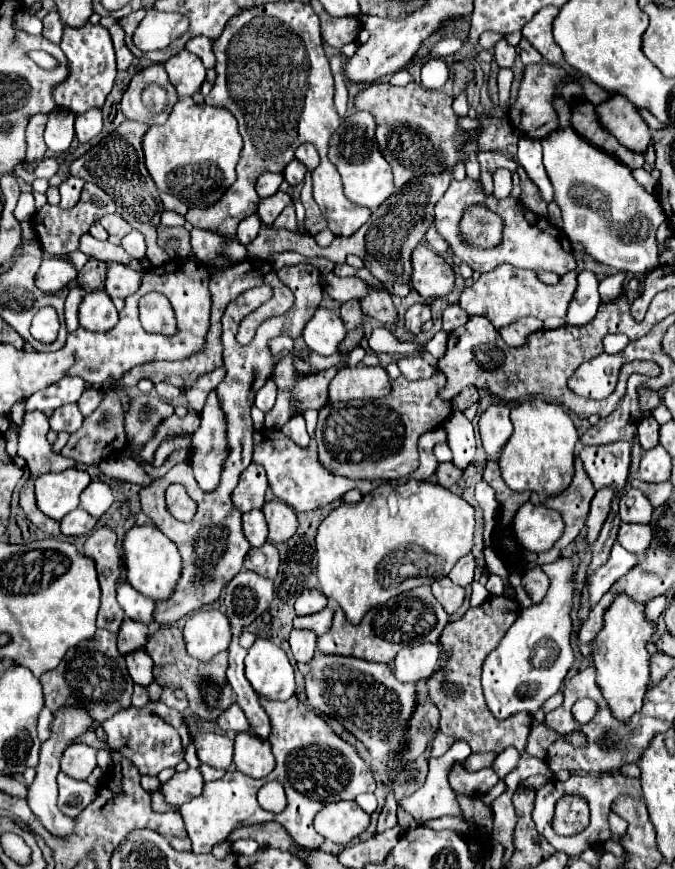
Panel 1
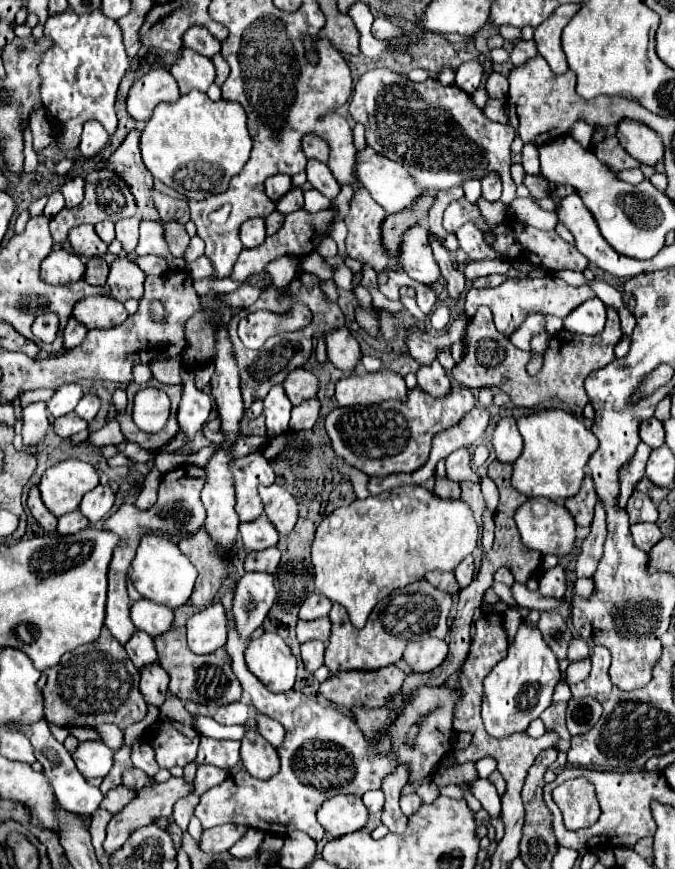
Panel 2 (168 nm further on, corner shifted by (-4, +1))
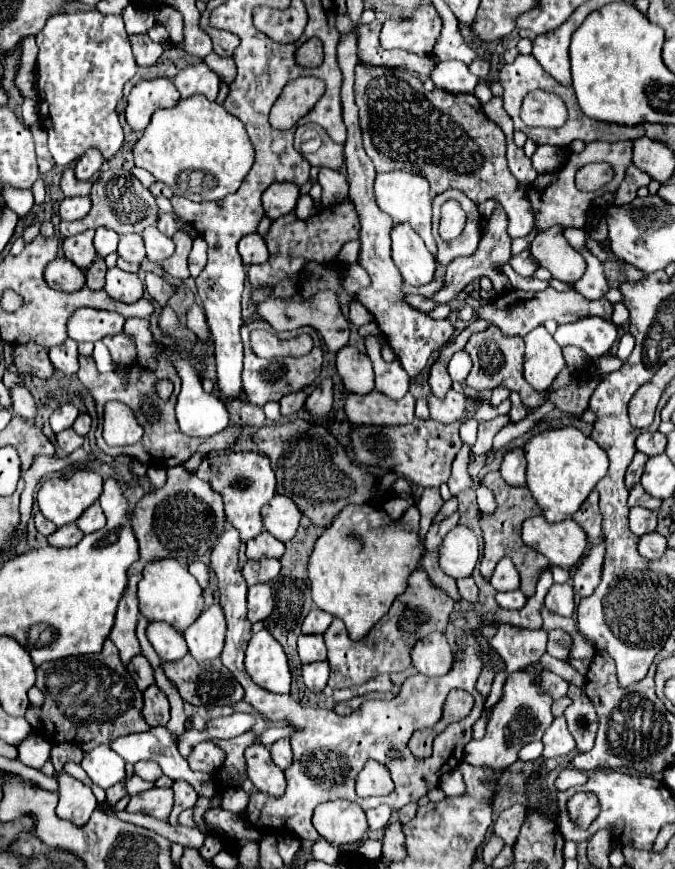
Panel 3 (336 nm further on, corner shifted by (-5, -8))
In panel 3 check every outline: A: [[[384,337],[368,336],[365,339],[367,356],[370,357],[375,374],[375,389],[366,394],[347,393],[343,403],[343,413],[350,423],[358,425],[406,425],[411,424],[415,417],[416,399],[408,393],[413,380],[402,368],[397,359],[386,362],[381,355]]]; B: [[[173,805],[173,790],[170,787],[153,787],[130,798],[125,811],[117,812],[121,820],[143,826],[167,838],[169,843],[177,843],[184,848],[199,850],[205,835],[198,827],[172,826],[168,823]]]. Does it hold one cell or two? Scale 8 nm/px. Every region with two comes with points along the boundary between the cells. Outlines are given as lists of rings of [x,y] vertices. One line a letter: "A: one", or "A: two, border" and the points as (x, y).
A: two, border (375, 389), (391, 398), (400, 398), (407, 393)
B: two, border (124, 811), (144, 813), (167, 821)

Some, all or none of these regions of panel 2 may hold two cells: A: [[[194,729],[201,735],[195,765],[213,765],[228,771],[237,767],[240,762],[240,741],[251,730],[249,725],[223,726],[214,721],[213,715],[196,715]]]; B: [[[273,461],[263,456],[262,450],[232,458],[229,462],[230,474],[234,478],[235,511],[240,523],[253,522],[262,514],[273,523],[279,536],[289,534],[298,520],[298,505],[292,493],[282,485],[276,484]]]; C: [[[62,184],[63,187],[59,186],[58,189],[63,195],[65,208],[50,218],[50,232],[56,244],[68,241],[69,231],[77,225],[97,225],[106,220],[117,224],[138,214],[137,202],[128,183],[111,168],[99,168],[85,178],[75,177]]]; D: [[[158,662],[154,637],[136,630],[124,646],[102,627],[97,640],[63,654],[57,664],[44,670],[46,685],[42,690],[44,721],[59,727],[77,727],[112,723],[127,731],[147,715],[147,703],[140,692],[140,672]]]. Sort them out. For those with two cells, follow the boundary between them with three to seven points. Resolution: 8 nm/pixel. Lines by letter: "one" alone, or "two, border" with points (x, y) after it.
A: two, border (201, 736), (233, 739), (239, 742)
B: two, border (274, 483), (261, 485), (257, 490), (264, 513)
C: two, border (84, 178), (82, 200), (76, 206), (65, 208)
D: two, border (124, 646), (123, 648), (128, 658), (140, 671)

